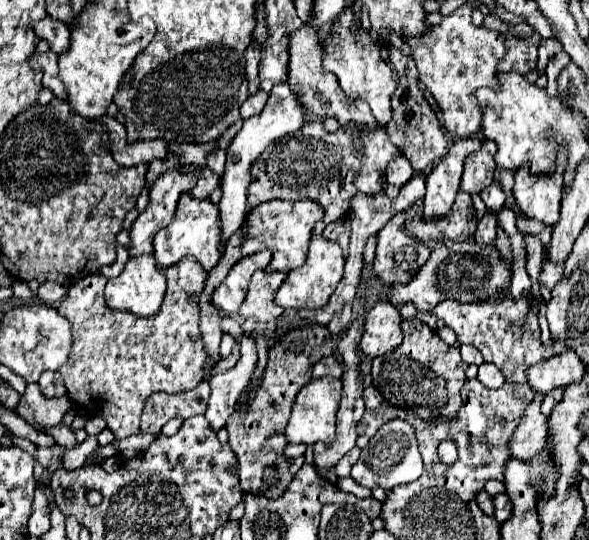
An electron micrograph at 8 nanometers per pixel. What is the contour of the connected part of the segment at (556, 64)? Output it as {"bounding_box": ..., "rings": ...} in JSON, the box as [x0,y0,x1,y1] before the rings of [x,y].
{"bounding_box":[546,51,570,95],"rings":[[[560,51],[560,53],[556,53],[556,55],[550,59],[550,63],[548,63],[548,67],[546,67],[546,77],[548,77],[546,93],[550,93],[550,95],[558,95],[556,79],[558,79],[558,75],[560,75],[560,71],[562,71],[568,63],[570,63],[570,57],[566,55],[566,51]]]}

